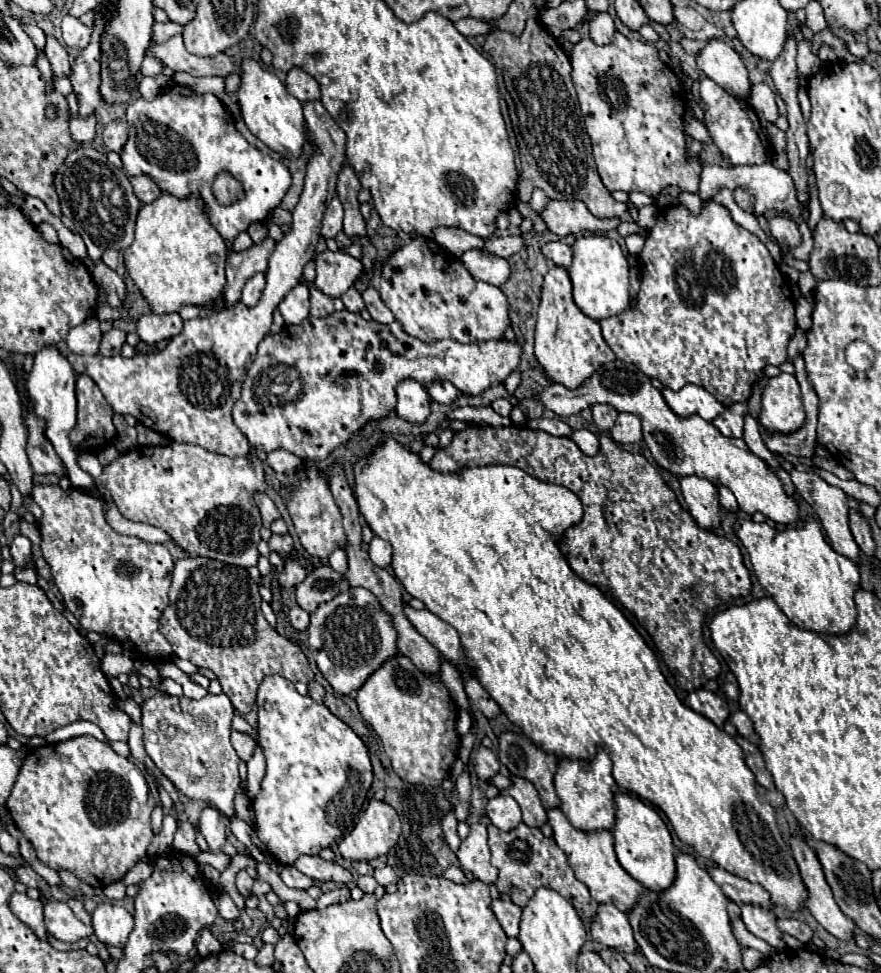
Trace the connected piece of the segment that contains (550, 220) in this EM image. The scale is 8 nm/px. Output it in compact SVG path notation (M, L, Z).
M551 200L543 210L541 218L545 220L547 228L561 238L583 230L605 232L605 230L617 228L619 224L619 218L613 218L613 220L595 218L581 200Z

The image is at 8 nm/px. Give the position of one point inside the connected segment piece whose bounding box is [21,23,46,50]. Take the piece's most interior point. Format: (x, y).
(38, 37)

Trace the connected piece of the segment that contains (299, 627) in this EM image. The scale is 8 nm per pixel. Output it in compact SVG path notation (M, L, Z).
M295 606L295 608L289 612L289 620L291 620L291 624L293 624L293 628L295 628L297 632L307 630L307 626L309 626L309 614L307 614L305 610L301 610L299 606Z

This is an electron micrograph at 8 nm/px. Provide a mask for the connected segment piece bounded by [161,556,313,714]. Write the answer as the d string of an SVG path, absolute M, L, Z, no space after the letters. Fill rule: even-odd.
M201 556L181 558L175 562L169 598L171 604L161 616L161 634L179 658L217 674L223 694L227 694L239 714L253 710L257 688L265 676L279 674L289 682L305 684L313 680L301 648L277 634L265 620L259 584L245 568Z

